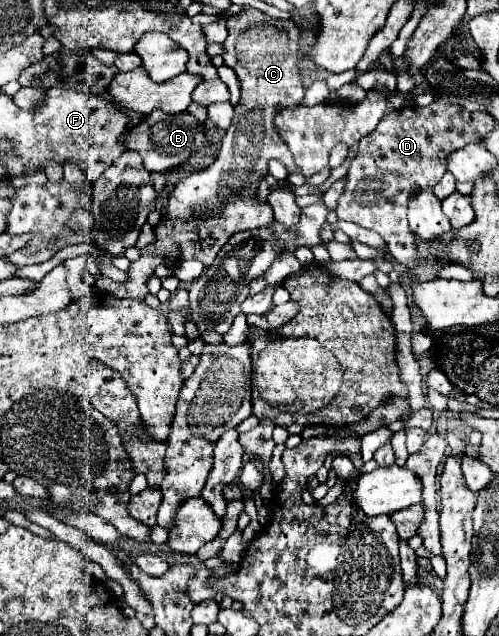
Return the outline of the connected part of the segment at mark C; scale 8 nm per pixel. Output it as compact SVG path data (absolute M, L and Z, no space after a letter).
M283 21L283 25L289 31L283 31L275 25L259 23L255 27L255 55L241 53L239 59L225 59L225 63L237 73L241 99L235 105L233 121L223 137L223 147L217 161L211 167L185 177L173 187L173 193L167 199L167 209L161 215L161 221L153 227L157 241L141 249L141 257L129 265L127 281L121 283L99 277L95 285L101 293L119 299L143 299L149 293L147 279L155 273L159 265L197 259L205 267L209 267L219 249L235 233L273 225L273 209L269 207L269 203L257 199L257 187L263 175L269 173L269 159L291 159L289 147L279 137L275 115L285 109L297 109L305 93L301 71L297 67L299 29L293 21Z

